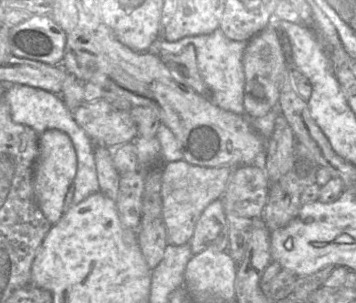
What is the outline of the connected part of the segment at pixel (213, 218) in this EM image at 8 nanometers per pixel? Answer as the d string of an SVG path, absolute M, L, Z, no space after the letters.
M221 199L211 202L199 217L189 242L193 255L209 247L227 252L229 231Z

